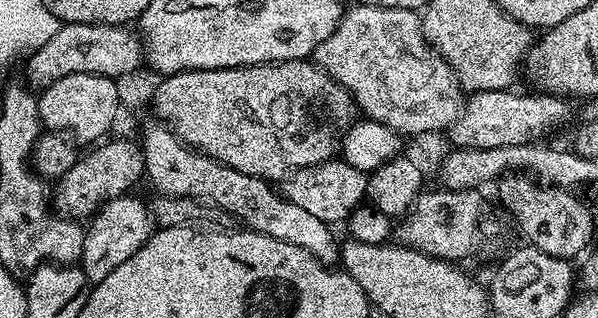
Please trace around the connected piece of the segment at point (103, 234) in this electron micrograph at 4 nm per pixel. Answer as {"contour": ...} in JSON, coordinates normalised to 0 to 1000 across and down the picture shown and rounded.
{"contour":[[[216,607],[199,613],[196,626],[187,626],[176,638],[159,676],[152,679],[140,733],[140,780],[132,836],[139,840],[149,893],[159,896],[171,884],[171,871],[184,871],[204,821],[212,821],[216,808],[224,808],[237,770],[254,742],[258,723],[258,686],[249,642],[239,638],[234,626],[226,626],[226,610]]]}

